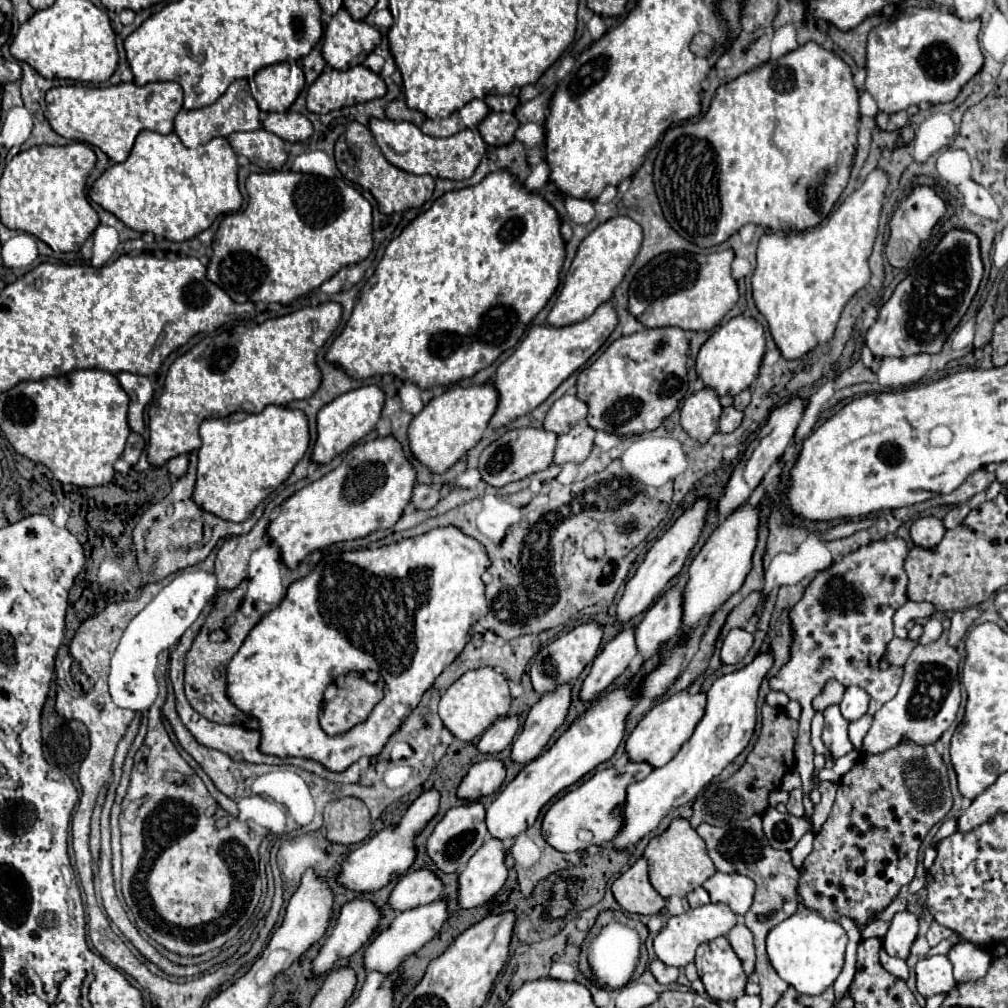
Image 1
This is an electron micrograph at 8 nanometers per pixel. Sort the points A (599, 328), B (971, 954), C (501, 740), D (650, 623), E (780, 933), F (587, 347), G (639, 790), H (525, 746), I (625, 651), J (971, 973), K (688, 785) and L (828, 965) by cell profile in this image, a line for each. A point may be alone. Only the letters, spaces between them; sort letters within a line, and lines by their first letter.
A F
B J
C
D
E L
G K
H
I

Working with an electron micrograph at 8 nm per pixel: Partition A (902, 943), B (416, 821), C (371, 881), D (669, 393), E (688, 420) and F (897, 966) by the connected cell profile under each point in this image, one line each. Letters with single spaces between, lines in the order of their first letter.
A
B C
D
E
F

